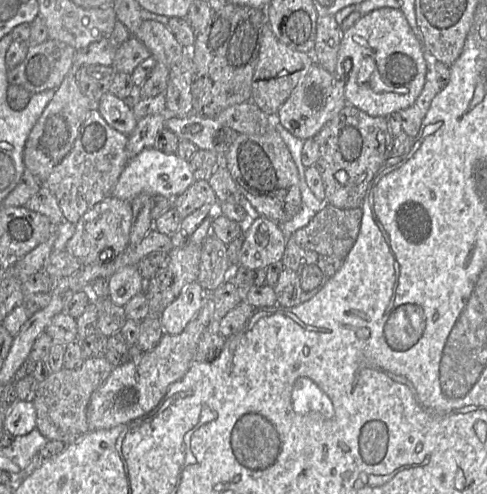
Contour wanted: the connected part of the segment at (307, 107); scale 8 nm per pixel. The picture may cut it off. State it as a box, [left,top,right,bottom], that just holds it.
[277,64,347,141]

